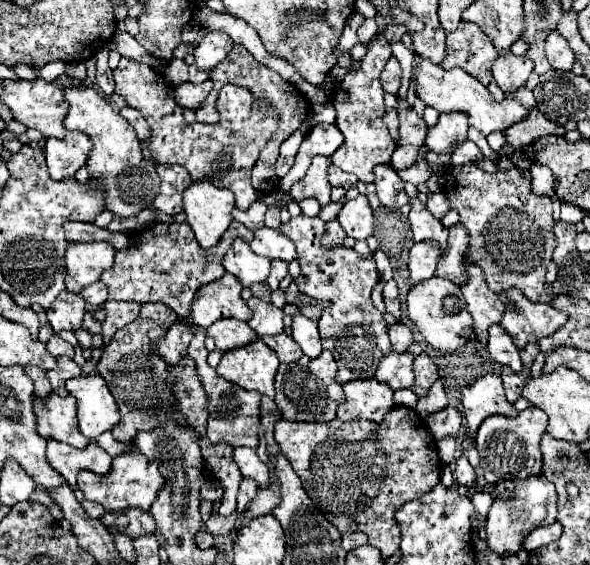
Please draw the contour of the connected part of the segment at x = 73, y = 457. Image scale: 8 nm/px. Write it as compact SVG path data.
M47 441L47 461L59 475L63 475L71 489L75 489L79 471L107 475L113 457L109 459L109 453L95 443L91 443L87 449L77 449L59 441Z

